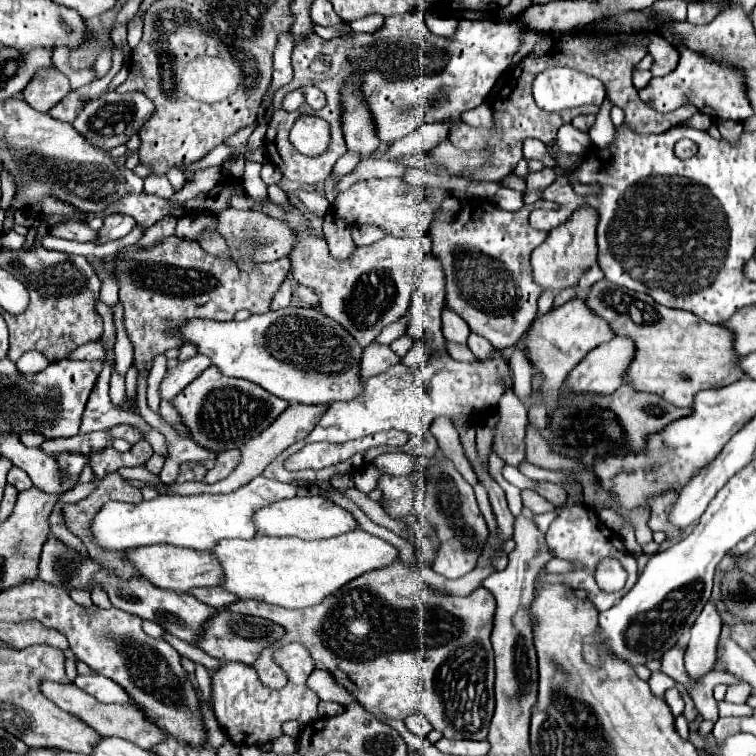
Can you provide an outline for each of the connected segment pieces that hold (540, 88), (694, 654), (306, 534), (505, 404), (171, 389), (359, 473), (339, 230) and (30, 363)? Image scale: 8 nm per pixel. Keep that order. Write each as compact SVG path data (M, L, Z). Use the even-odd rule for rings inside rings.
M548 68L532 83L533 98L538 107L554 112L582 105L600 106L606 97L598 78L572 68Z
M708 600L702 614L690 630L690 640L684 656L686 672L692 682L698 682L702 676L714 670L716 664L716 644L720 636L722 618L716 610L716 604Z
M308 496L308 498L286 498L278 500L272 506L264 506L262 510L254 512L254 528L260 536L296 536L302 540L316 540L316 538L332 538L344 532L354 530L358 524L354 516L336 506L334 502L322 496Z
M508 388L508 392L500 398L500 422L496 426L494 436L494 450L510 464L520 466L522 456L526 456L526 426L528 426L528 410L526 406L516 398L514 390Z
M196 354L194 358L186 362L178 362L176 368L168 370L162 384L160 384L160 398L162 400L172 400L182 388L186 388L202 370L210 366L210 358Z
M370 464L370 466L364 466L360 470L356 470L354 474L354 482L356 482L356 488L362 492L362 494L370 494L374 488L376 488L376 480L378 480L380 472Z
M334 214L324 216L324 238L334 258L344 260L356 250L356 244L350 238L350 226L346 226L346 222L336 218Z
M26 352L18 362L16 368L20 374L36 374L48 366L48 360L40 352Z

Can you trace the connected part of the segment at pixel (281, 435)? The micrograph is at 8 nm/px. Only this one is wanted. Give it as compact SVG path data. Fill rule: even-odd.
M290 404L274 422L272 426L268 426L262 434L258 434L258 438L252 438L250 442L246 442L246 446L242 446L242 462L238 464L238 468L224 480L216 482L216 484L206 484L206 482L184 482L184 484L172 484L172 494L196 494L196 492L234 492L240 486L248 484L250 478L256 478L262 474L262 470L290 444L306 438L310 434L310 430L318 424L320 414L324 414L328 410L330 404L318 404L318 406L302 406L302 404Z

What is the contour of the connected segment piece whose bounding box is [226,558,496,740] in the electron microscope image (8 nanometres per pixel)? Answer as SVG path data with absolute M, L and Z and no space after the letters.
M398 558L394 566L384 566L382 570L372 570L370 574L358 576L354 582L350 582L350 586L342 586L342 590L336 590L318 606L286 610L282 606L268 606L258 600L242 600L226 606L226 610L260 616L286 628L286 638L268 646L254 664L260 680L272 690L278 690L288 682L286 674L282 674L282 668L272 658L274 652L286 642L302 642L316 668L328 670L336 682L374 716L404 720L410 714L424 712L430 724L446 738L486 740L490 718L494 714L494 652L490 634L496 600L490 590L480 586L474 590L474 594L462 598L454 594L438 594L438 590L422 586L420 568L416 564L408 564Z

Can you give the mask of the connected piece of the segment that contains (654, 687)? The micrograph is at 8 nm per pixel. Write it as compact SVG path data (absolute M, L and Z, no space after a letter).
M660 670L652 672L652 676L650 676L648 684L650 684L652 694L656 694L656 696L664 696L664 692L666 692L666 690L672 686L670 678L668 678L664 672L660 672Z

